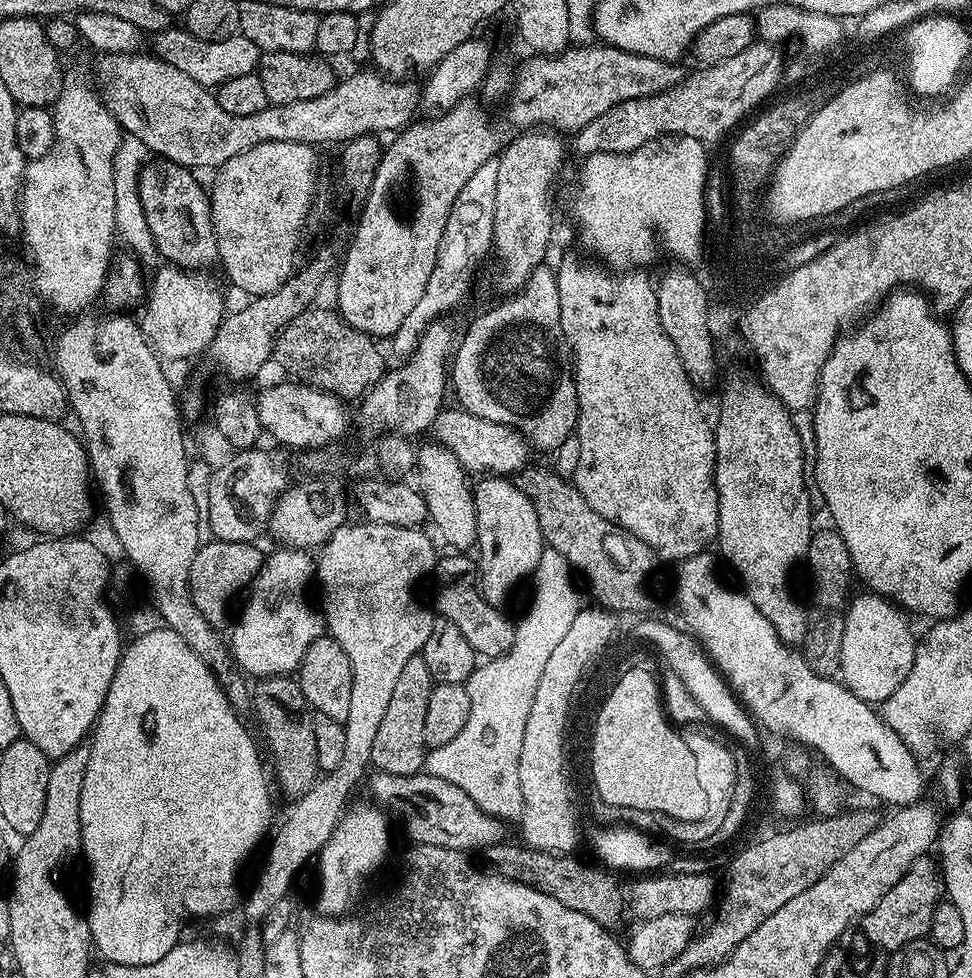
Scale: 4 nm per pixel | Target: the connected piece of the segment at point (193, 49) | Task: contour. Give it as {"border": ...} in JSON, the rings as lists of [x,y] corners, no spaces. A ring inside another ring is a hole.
{"border":[[[169,26],[162,32],[153,33],[151,40],[151,51],[157,57],[209,90],[220,87],[230,78],[242,77],[243,74],[250,74],[259,69],[262,50],[256,42],[251,42],[250,38],[240,33],[231,35],[230,38],[210,41],[198,38],[185,27]]]}

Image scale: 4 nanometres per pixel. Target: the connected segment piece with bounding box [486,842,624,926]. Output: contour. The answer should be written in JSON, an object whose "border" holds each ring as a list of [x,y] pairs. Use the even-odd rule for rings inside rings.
{"border":[[[501,842],[491,844],[486,849],[486,856],[491,867],[500,876],[522,882],[531,888],[541,888],[550,898],[558,898],[562,906],[570,906],[586,918],[594,918],[594,922],[605,926],[613,926],[620,920],[624,912],[624,896],[620,893],[620,884],[611,871],[603,867],[595,868],[592,864],[583,864],[572,854],[553,854],[537,848],[530,848],[523,843],[508,844]]]}

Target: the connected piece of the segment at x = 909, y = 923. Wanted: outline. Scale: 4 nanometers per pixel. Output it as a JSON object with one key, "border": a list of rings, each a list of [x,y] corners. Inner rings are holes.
{"border":[[[931,855],[919,856],[906,870],[906,874],[888,891],[869,912],[862,917],[864,936],[877,949],[891,954],[906,942],[923,940],[930,930],[930,918],[934,918],[936,905],[942,900],[942,876],[938,864]]]}

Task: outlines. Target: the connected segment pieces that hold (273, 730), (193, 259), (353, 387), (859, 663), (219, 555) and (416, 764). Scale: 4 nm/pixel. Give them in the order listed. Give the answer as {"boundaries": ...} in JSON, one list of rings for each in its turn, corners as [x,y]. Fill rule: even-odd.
{"boundaries":[[[[291,675],[269,676],[261,679],[256,693],[250,696],[252,708],[256,711],[256,720],[264,740],[272,751],[272,764],[276,767],[276,780],[289,801],[296,800],[316,785],[321,775],[318,766],[318,754],[314,746],[314,730],[310,705],[305,700],[299,683]]],[[[163,158],[153,159],[144,165],[138,182],[138,194],[141,198],[142,210],[145,211],[146,224],[153,235],[155,251],[166,259],[169,265],[184,268],[188,271],[203,271],[211,269],[212,264],[219,261],[218,238],[214,234],[212,221],[212,201],[209,193],[196,181],[197,173],[181,164],[175,164]]],[[[311,306],[281,330],[275,339],[275,363],[285,364],[301,381],[331,392],[344,402],[363,397],[384,377],[384,356],[373,337],[345,324],[339,311]],[[332,311],[332,312],[331,312]],[[356,396],[356,397],[355,397]]],[[[864,590],[861,596],[853,595],[844,614],[839,670],[842,683],[860,700],[873,706],[883,705],[910,674],[917,641],[912,640],[907,622],[900,617],[901,609],[871,590]]],[[[215,538],[209,541],[209,544],[208,541],[201,543],[194,554],[194,562],[190,562],[188,595],[192,597],[193,606],[200,611],[202,618],[206,618],[208,624],[220,626],[228,612],[228,603],[255,581],[264,566],[266,556],[256,549],[255,543],[222,542]]],[[[423,655],[412,656],[406,666],[402,666],[398,682],[394,682],[390,706],[386,706],[386,714],[382,714],[382,723],[378,726],[378,734],[374,734],[373,769],[399,776],[412,776],[423,769],[426,745],[422,729],[426,726],[426,705],[430,703],[433,687],[434,681]]]]}

